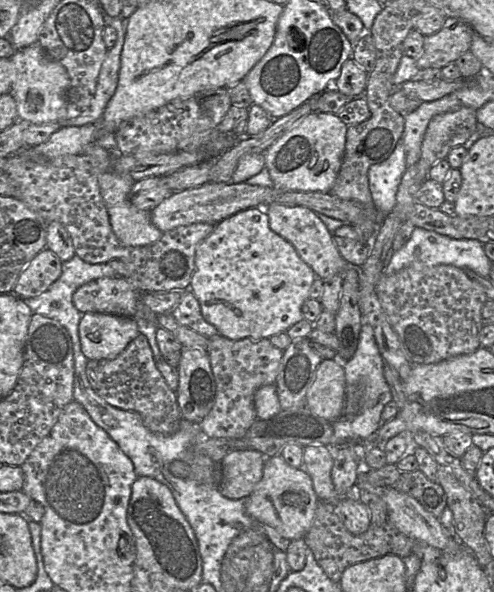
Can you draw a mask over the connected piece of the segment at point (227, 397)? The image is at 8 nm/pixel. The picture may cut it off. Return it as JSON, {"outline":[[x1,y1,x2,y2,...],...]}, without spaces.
{"outline":[[216,334,208,337,207,353,216,381,216,400,199,427,211,438,243,438,258,419,254,394,264,385,276,384,284,351,275,347,268,338,232,340]]}

